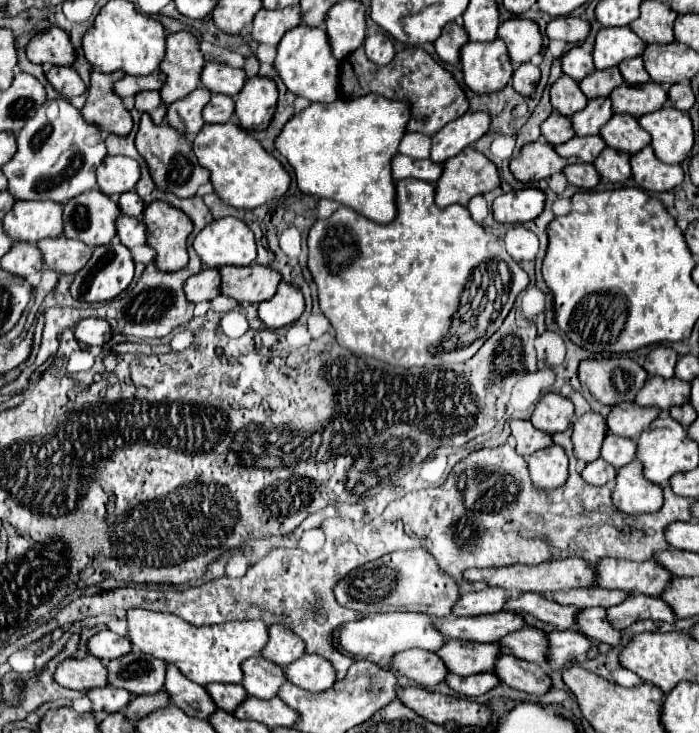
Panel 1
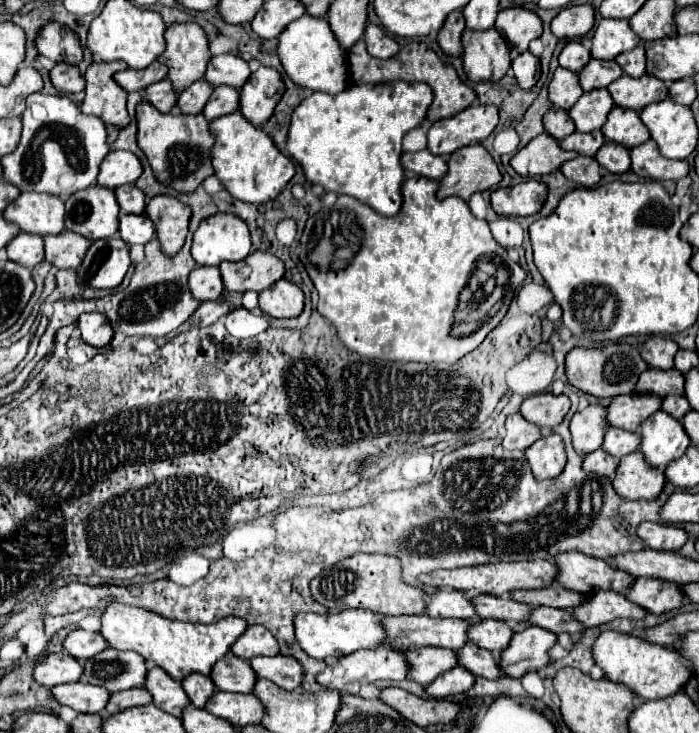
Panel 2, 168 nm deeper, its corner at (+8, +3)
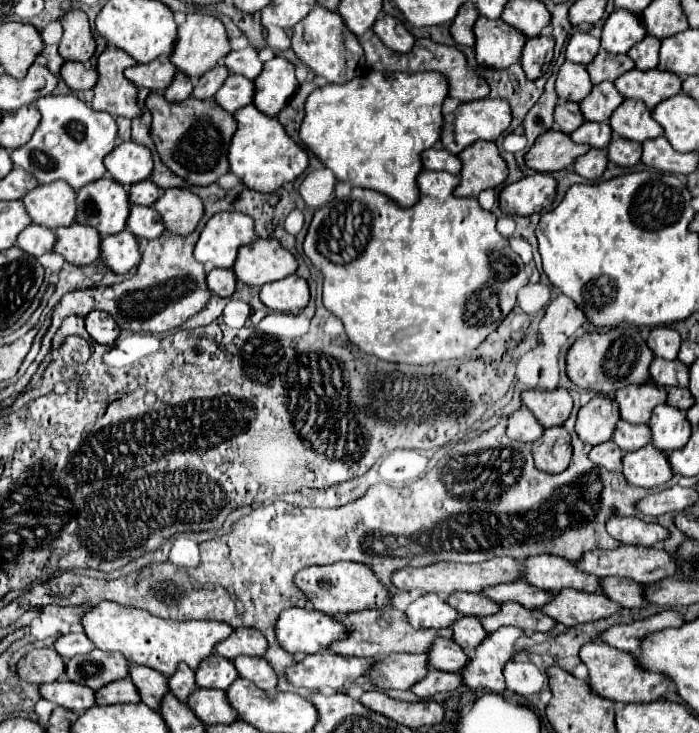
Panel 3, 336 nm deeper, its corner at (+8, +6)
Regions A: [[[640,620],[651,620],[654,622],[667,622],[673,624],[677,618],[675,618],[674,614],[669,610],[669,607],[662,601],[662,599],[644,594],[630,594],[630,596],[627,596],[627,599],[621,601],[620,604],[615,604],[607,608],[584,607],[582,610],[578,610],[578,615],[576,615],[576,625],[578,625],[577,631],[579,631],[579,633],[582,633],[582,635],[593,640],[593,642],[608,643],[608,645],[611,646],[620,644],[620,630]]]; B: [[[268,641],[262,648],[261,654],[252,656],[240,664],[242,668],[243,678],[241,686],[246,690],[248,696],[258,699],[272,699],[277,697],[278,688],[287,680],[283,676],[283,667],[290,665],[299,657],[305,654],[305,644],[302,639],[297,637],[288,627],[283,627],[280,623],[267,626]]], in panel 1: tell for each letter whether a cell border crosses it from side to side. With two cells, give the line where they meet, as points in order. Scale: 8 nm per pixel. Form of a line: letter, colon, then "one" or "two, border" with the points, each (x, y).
A: two, border (606, 608), (606, 621), (612, 627), (619, 630)
B: two, border (260, 656), (275, 662), (282, 668)

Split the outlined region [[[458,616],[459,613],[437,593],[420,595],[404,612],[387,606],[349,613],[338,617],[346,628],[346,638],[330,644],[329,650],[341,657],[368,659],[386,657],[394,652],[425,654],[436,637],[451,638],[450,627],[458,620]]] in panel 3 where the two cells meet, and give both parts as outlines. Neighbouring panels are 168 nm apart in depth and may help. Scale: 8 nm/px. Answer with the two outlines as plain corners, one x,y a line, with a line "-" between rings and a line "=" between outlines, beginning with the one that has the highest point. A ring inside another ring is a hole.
426,593
414,599
404,611
414,629
441,630
450,628
458,620
459,613
437,593
=
391,606
349,613
339,616
338,620
346,628
346,638
330,644
329,650
341,657
378,659
394,652
425,654
436,637
451,638
450,628
441,630
414,629
407,621
406,614

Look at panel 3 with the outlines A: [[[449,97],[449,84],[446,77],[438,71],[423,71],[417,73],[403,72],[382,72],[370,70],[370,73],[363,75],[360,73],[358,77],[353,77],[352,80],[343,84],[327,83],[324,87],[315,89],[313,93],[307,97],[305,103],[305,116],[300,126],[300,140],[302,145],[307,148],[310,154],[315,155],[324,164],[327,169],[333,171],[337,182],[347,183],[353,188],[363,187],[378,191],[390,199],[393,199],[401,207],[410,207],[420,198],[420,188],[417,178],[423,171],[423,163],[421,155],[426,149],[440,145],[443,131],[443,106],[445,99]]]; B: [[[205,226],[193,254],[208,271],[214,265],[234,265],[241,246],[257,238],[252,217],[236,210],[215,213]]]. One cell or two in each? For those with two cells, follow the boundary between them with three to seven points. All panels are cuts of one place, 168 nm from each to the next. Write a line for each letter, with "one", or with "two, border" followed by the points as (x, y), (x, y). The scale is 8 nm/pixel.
A: one
B: one

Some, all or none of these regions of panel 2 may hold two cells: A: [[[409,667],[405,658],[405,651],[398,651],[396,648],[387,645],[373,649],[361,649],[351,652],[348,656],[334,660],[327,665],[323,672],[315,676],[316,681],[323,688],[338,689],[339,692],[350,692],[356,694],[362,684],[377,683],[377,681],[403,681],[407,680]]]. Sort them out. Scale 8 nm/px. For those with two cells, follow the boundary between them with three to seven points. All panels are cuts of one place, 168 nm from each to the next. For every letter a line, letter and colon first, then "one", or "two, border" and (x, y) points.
A: one

